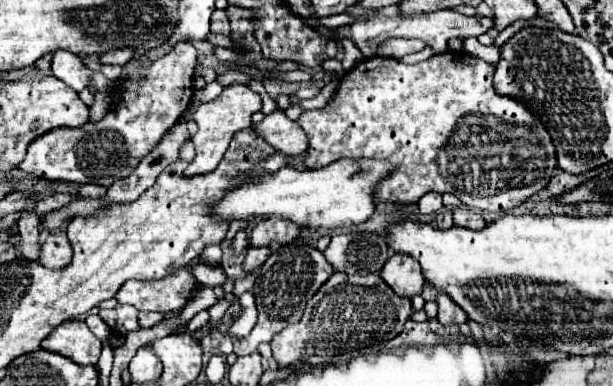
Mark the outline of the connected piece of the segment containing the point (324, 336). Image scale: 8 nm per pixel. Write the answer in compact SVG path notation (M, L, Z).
M334 272L332 278L328 278L310 298L300 322L288 326L272 338L272 354L278 362L278 368L288 368L302 356L330 356L362 346L372 346L374 342L386 342L402 332L410 314L410 300L398 298L378 274L346 276Z

